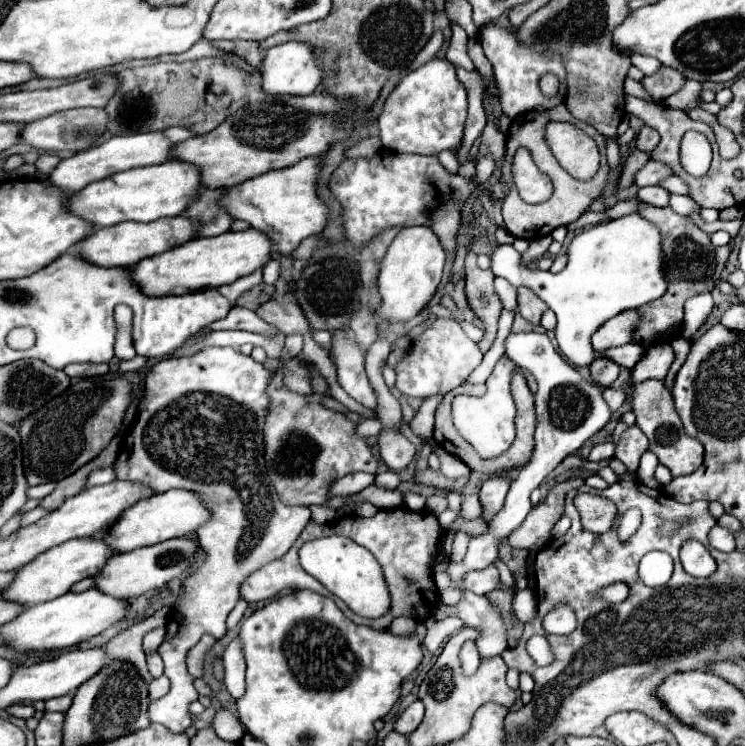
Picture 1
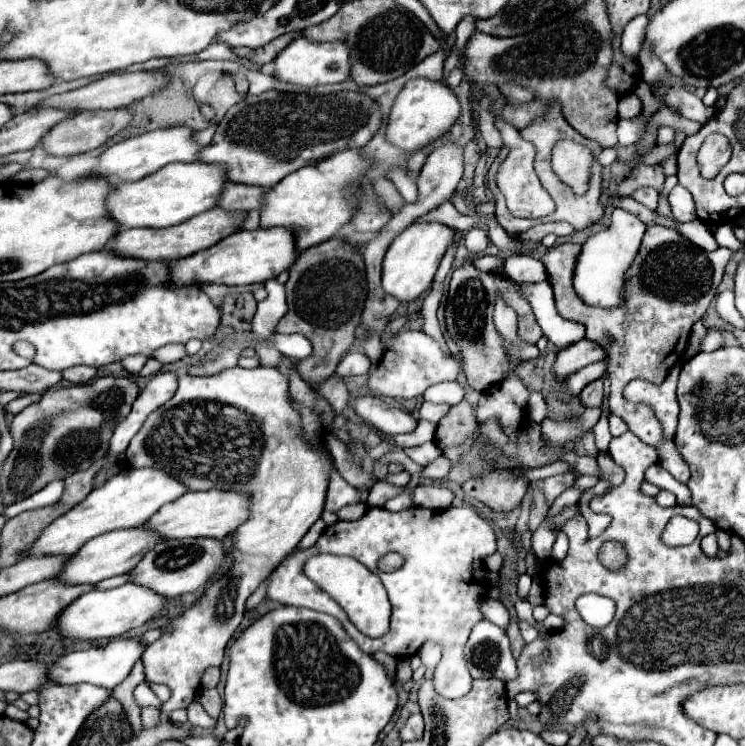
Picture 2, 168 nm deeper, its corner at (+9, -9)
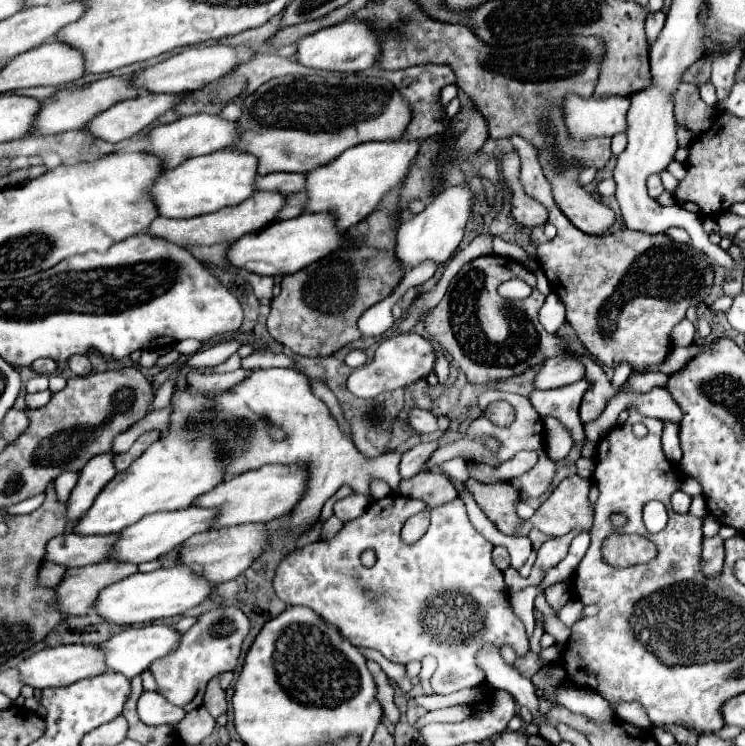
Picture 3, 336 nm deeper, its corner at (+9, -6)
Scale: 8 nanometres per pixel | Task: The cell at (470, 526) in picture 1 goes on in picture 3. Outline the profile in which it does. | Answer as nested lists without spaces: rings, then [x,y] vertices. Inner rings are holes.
[[[387,496],[373,502],[363,516],[343,524],[343,528],[331,540],[319,540],[289,554],[275,572],[273,588],[285,604],[309,606],[325,622],[337,626],[353,646],[379,650],[391,662],[407,664],[411,660],[421,660],[423,656],[433,654],[439,660],[441,668],[441,692],[435,694],[451,694],[483,682],[485,676],[481,676],[481,670],[473,662],[473,656],[485,640],[495,642],[497,646],[511,644],[517,656],[523,656],[529,650],[529,640],[523,622],[511,610],[503,572],[491,562],[493,544],[473,528],[467,518],[465,502],[461,498],[431,508],[431,524],[425,536],[413,546],[407,546],[399,538],[405,520],[413,514],[423,512],[425,508],[425,502],[407,500],[403,496]],[[365,550],[373,550],[377,554],[377,562],[371,568],[365,568],[359,560]]]

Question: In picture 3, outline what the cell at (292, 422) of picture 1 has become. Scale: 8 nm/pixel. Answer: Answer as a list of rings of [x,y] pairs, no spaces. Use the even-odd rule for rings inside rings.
[[[351,494],[351,496],[337,500],[333,510],[341,522],[349,522],[349,520],[355,520],[357,516],[361,516],[367,506],[369,506],[369,498],[365,494]]]

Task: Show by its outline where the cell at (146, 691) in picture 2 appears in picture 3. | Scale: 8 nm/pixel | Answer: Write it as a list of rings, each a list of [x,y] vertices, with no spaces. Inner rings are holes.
[[[143,692],[137,702],[137,714],[141,722],[149,726],[159,726],[181,722],[185,710],[169,704],[169,700],[165,700],[165,696],[161,696],[159,692]]]

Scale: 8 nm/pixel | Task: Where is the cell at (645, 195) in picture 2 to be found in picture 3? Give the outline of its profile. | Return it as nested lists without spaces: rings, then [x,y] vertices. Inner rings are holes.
[[[653,174],[653,176],[647,178],[647,188],[649,188],[651,198],[659,198],[663,194],[663,184],[661,184],[659,174]]]

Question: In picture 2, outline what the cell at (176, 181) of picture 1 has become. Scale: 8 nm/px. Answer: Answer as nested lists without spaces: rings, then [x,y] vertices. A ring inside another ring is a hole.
[[[171,163],[159,169],[153,175],[143,177],[141,181],[133,183],[121,183],[115,187],[115,191],[109,193],[107,199],[107,209],[115,217],[115,221],[123,227],[169,227],[169,225],[179,225],[203,211],[209,211],[217,207],[217,199],[221,197],[221,191],[227,183],[227,167],[221,163]]]

